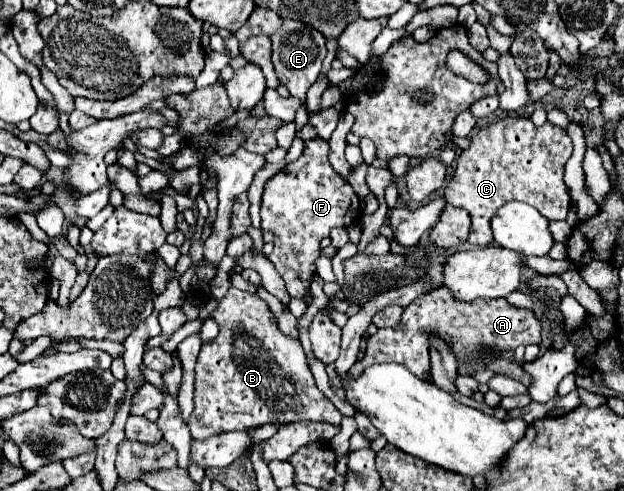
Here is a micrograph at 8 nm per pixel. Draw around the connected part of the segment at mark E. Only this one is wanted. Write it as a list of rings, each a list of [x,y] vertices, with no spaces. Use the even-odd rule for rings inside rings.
[[[284,19],[280,33],[274,33],[270,39],[272,39],[272,63],[280,83],[290,91],[292,97],[298,97],[306,107],[306,89],[318,79],[322,59],[326,57],[328,51],[324,35],[316,33],[316,29],[308,29],[308,25],[304,25],[302,21]]]

